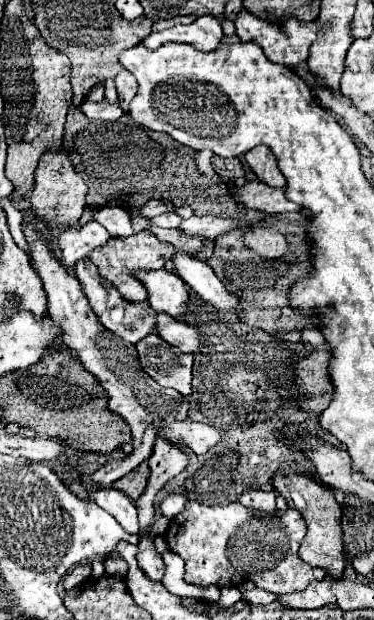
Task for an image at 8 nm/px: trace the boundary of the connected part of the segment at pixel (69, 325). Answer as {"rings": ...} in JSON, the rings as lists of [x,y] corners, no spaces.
{"rings":[[[31,213],[25,217],[21,227],[23,227],[23,235],[29,245],[31,265],[43,281],[43,289],[47,291],[47,303],[49,303],[47,311],[55,321],[61,323],[65,347],[69,347],[79,357],[83,367],[89,373],[93,373],[99,379],[99,383],[103,383],[103,387],[107,389],[107,395],[109,395],[109,409],[119,413],[129,423],[129,427],[133,431],[133,453],[123,459],[109,461],[105,467],[97,469],[91,475],[91,479],[97,487],[109,487],[113,481],[127,475],[131,469],[139,467],[141,461],[149,459],[149,455],[153,453],[155,437],[159,435],[159,427],[169,425],[173,421],[183,421],[189,411],[189,401],[183,395],[179,395],[179,391],[167,389],[167,387],[161,387],[159,383],[155,383],[143,371],[139,357],[137,357],[137,351],[135,351],[135,345],[123,343],[123,339],[119,339],[117,335],[111,335],[111,331],[107,331],[103,327],[103,323],[97,321],[99,317],[91,309],[89,299],[85,297],[79,279],[75,275],[69,275],[65,265],[57,259],[57,255],[53,253],[53,249],[49,247],[47,239],[45,239],[45,235],[35,227],[35,223],[31,223]]]}

